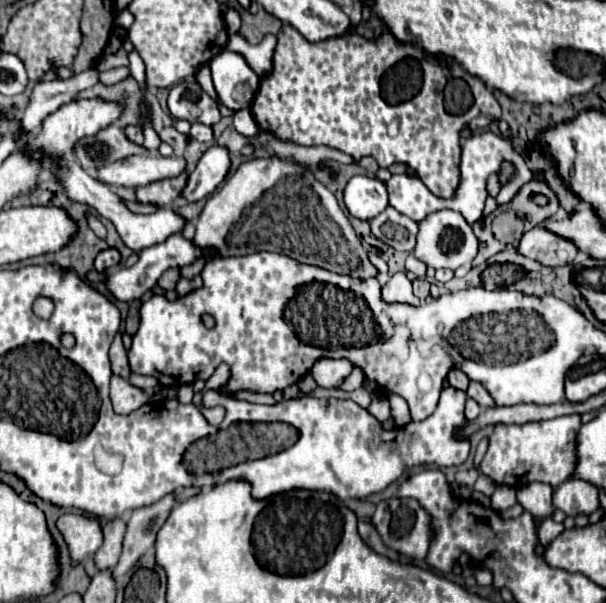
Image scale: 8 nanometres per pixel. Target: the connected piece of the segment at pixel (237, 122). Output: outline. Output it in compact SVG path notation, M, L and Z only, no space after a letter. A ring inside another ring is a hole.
M238 110L234 114L234 128L244 136L254 136L258 132L258 124L248 110Z

